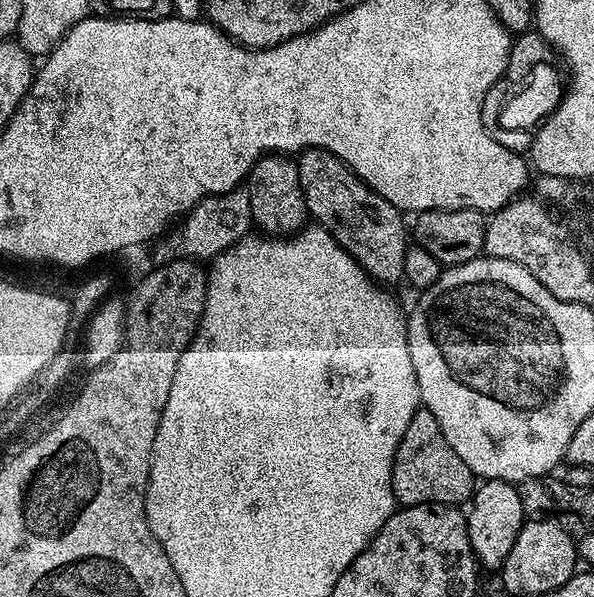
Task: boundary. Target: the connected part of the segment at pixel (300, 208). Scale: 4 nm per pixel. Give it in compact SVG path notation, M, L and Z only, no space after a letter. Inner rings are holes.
M275 152L265 153L259 158L246 179L250 196L252 221L261 226L268 236L291 236L303 230L309 221L308 201L304 198L302 184L298 180L298 168L291 157Z

